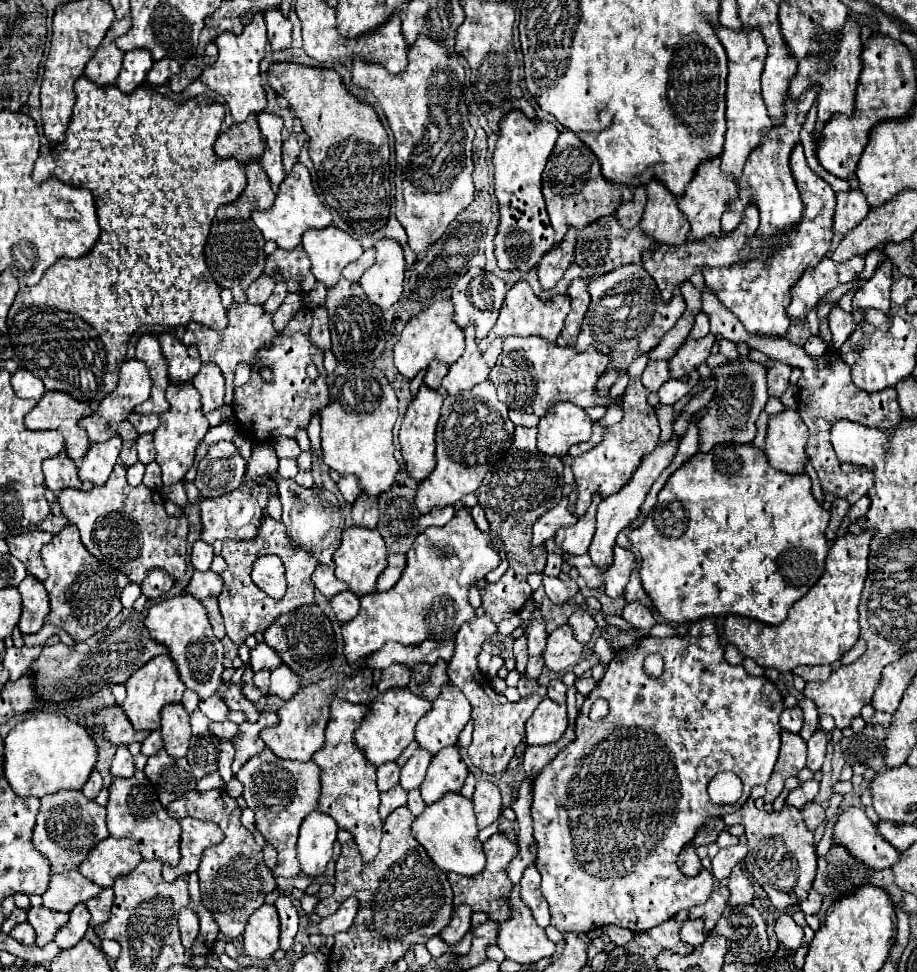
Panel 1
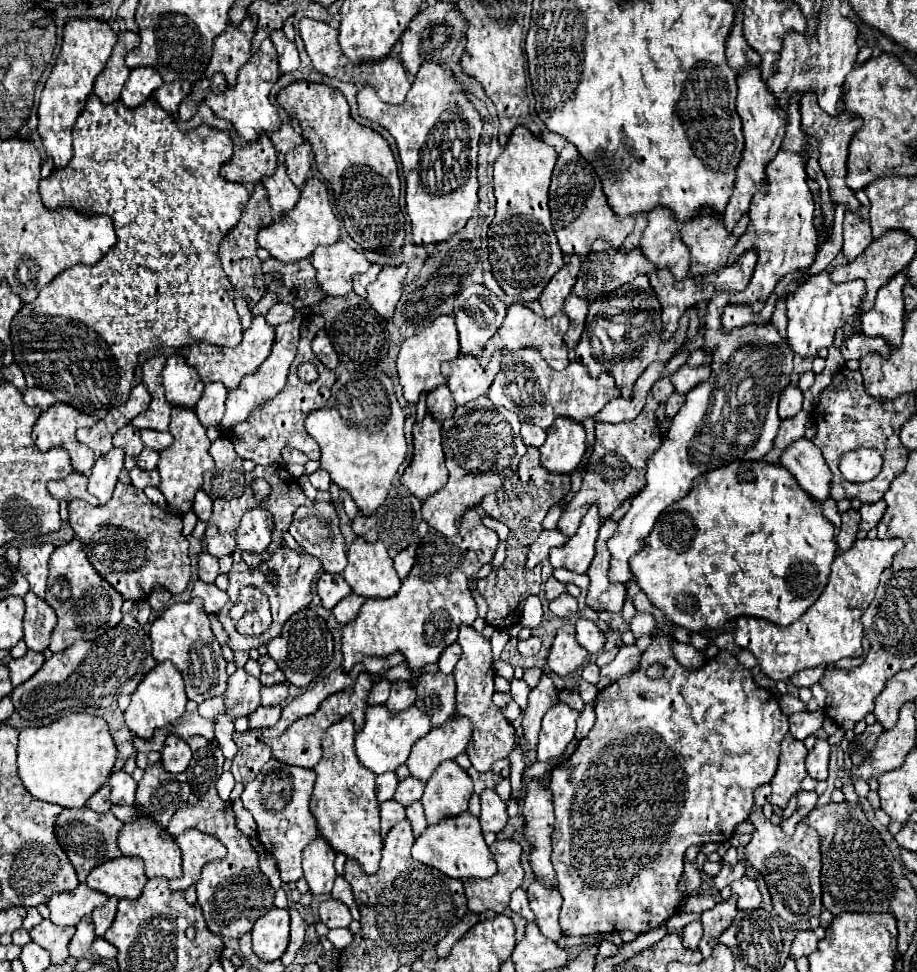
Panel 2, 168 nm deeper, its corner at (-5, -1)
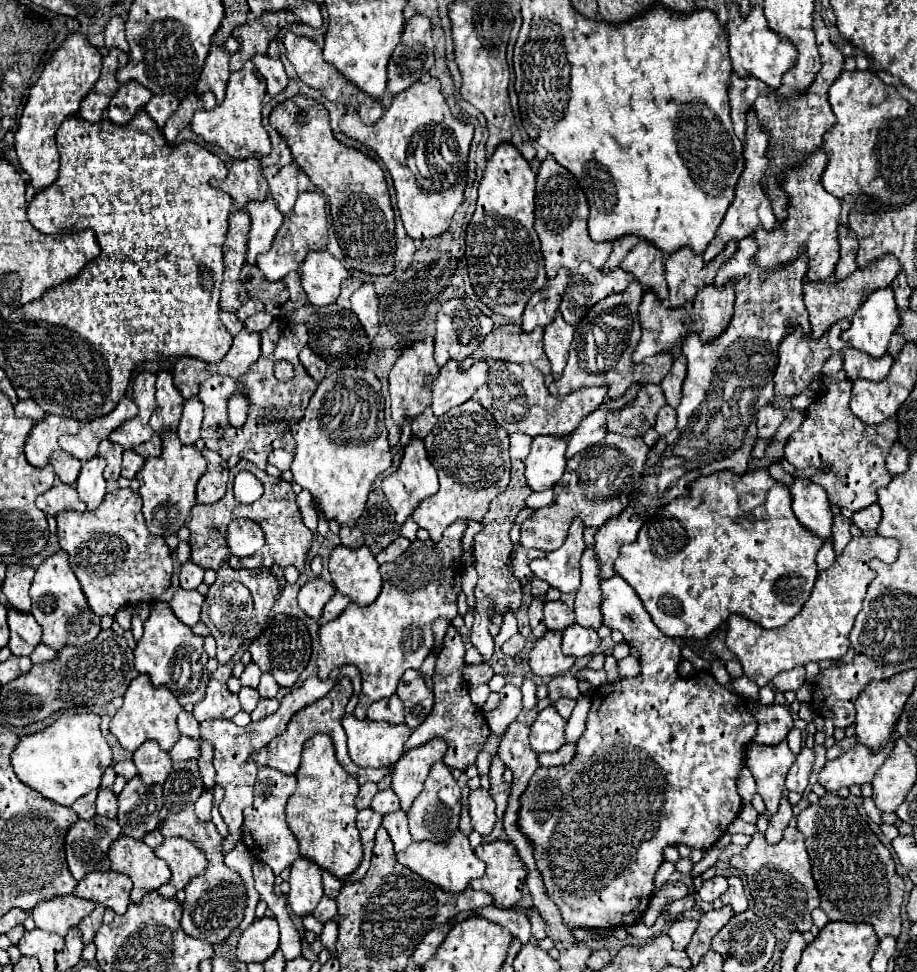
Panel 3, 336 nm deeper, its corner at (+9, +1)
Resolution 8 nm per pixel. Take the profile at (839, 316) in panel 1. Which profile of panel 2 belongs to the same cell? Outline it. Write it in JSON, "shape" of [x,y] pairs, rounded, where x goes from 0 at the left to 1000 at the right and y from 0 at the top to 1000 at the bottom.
{"shape":[[[929,344],[925,350],[918,352],[916,358],[918,358],[920,370],[938,370],[942,368],[942,364],[949,364],[949,362],[962,364],[962,368],[968,368],[971,364],[971,356],[966,356],[962,348],[947,348],[942,344]]]}

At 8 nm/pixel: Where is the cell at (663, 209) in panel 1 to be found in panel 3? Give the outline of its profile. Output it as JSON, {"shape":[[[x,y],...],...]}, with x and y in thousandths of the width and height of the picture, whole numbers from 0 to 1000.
{"shape":[[[698,247],[676,272],[683,280],[689,280],[700,296],[715,300],[720,309],[728,307],[728,292],[724,284],[724,261],[709,249]]]}

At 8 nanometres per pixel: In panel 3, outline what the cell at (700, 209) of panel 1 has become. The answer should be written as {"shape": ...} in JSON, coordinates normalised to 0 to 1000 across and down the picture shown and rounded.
{"shape":[[[796,247],[792,255],[774,270],[768,270],[766,261],[755,259],[750,253],[739,255],[726,263],[726,290],[731,298],[731,315],[744,315],[748,309],[757,307],[757,300],[770,292],[779,290],[781,278],[800,259],[803,247]]]}

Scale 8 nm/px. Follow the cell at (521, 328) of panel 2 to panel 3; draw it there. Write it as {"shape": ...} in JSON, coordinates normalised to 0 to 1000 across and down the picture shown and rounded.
{"shape":[[[550,333],[539,337],[519,358],[515,370],[556,370],[556,372],[578,372],[593,387],[600,385],[600,370],[595,370],[591,358],[591,337],[580,342],[569,342],[567,333]]]}

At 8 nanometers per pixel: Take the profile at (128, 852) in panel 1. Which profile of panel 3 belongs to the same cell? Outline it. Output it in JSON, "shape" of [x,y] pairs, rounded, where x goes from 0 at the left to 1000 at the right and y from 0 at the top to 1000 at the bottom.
{"shape":[[[116,895],[116,897],[96,897],[81,914],[81,920],[85,924],[109,928],[129,940],[135,940],[142,930],[142,916],[144,916],[142,903],[137,903],[131,897]]]}

